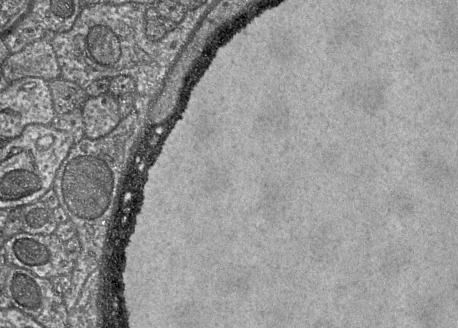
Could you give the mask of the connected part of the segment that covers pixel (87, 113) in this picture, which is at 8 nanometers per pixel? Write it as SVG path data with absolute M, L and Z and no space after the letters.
M110 92L88 97L81 109L84 134L89 139L106 136L121 120L117 98Z

